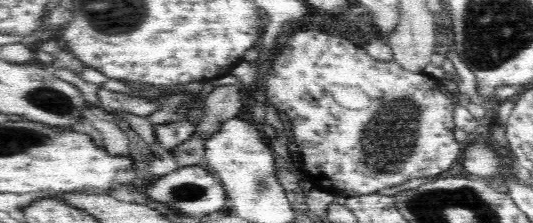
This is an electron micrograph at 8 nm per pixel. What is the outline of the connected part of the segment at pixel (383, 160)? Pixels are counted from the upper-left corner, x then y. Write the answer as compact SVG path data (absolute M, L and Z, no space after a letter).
M307 30L293 33L287 43L283 45L281 53L276 53L275 61L271 65L269 74L266 76L266 99L274 105L276 111L285 113L290 117L292 123L292 134L294 135L293 148L299 152L301 171L306 174L314 189L325 189L327 191L346 193L348 196L359 196L374 194L385 187L401 185L409 179L418 177L437 177L444 174L447 169L453 167L453 163L460 158L461 144L457 141L453 129L453 101L441 91L440 80L437 80L424 72L407 71L395 60L377 61L370 57L364 48L353 44L344 36L327 35L318 31Z

